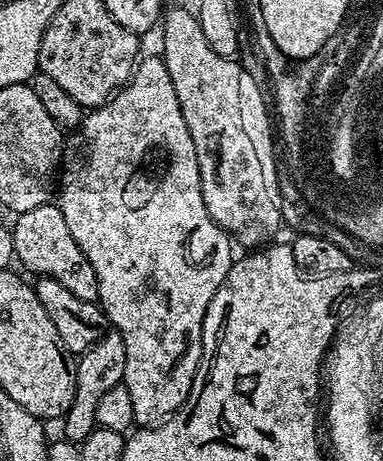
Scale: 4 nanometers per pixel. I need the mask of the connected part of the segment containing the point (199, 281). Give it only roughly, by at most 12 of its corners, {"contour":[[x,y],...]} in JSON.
{"contour":[[164,57],[64,139],[59,205],[141,428],[235,261]]}

